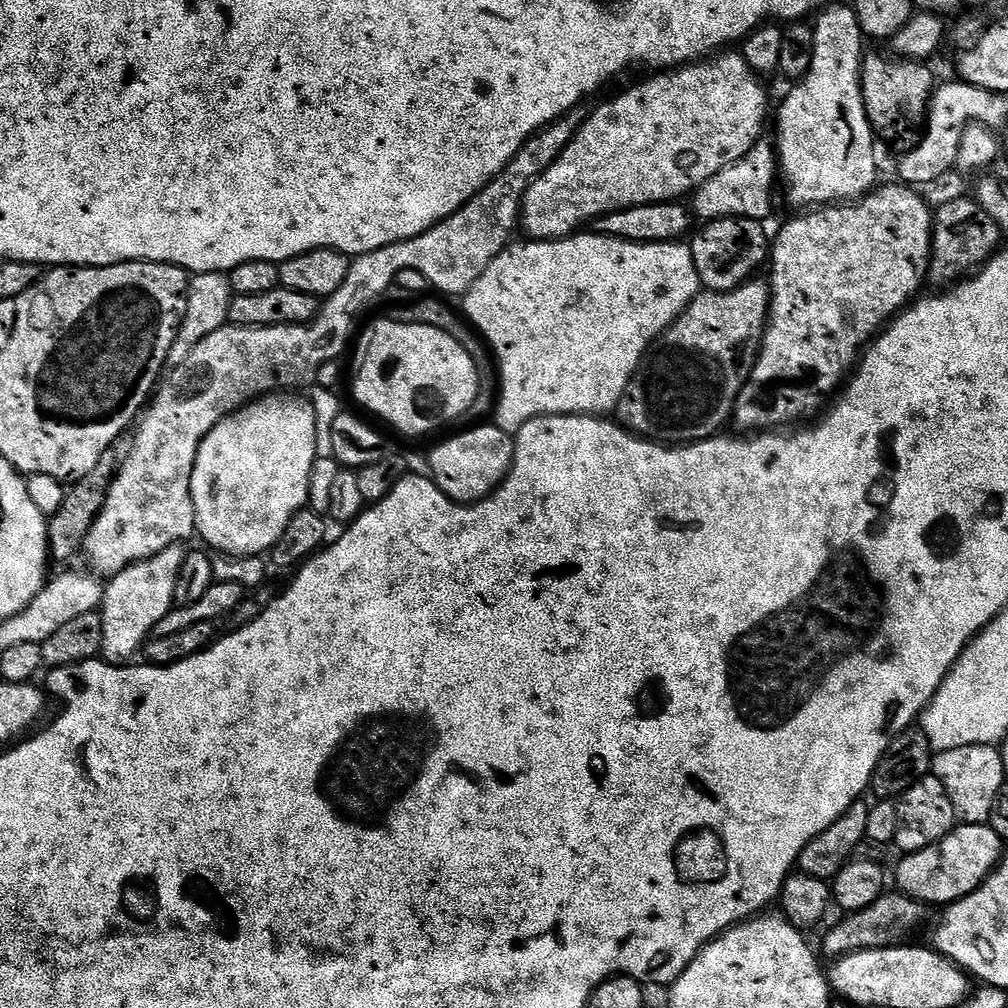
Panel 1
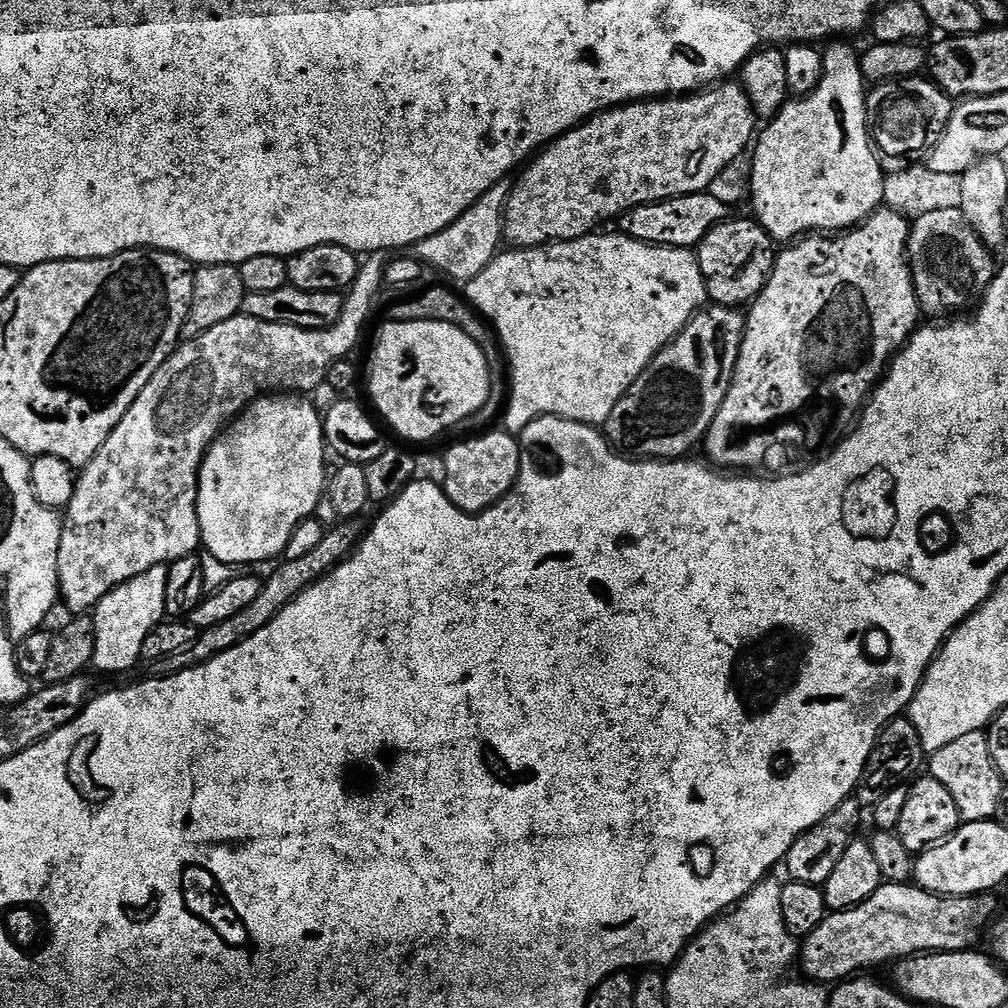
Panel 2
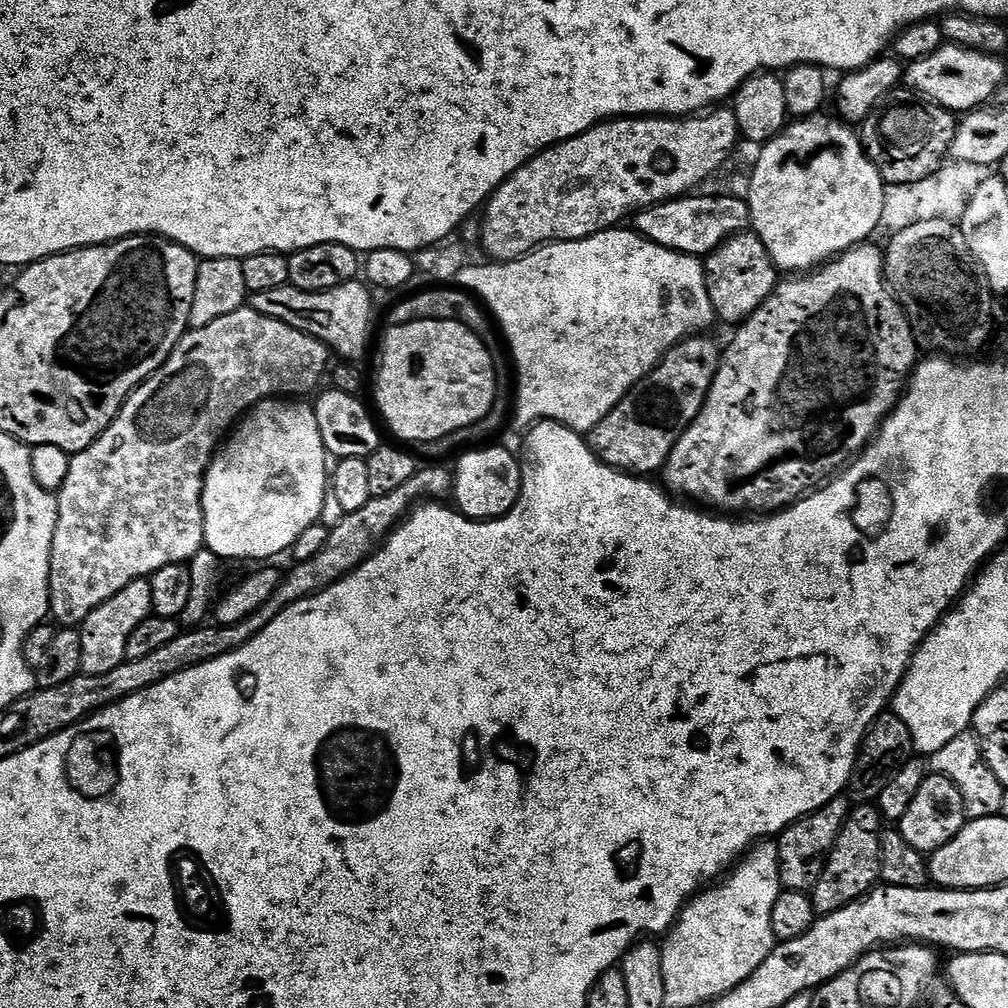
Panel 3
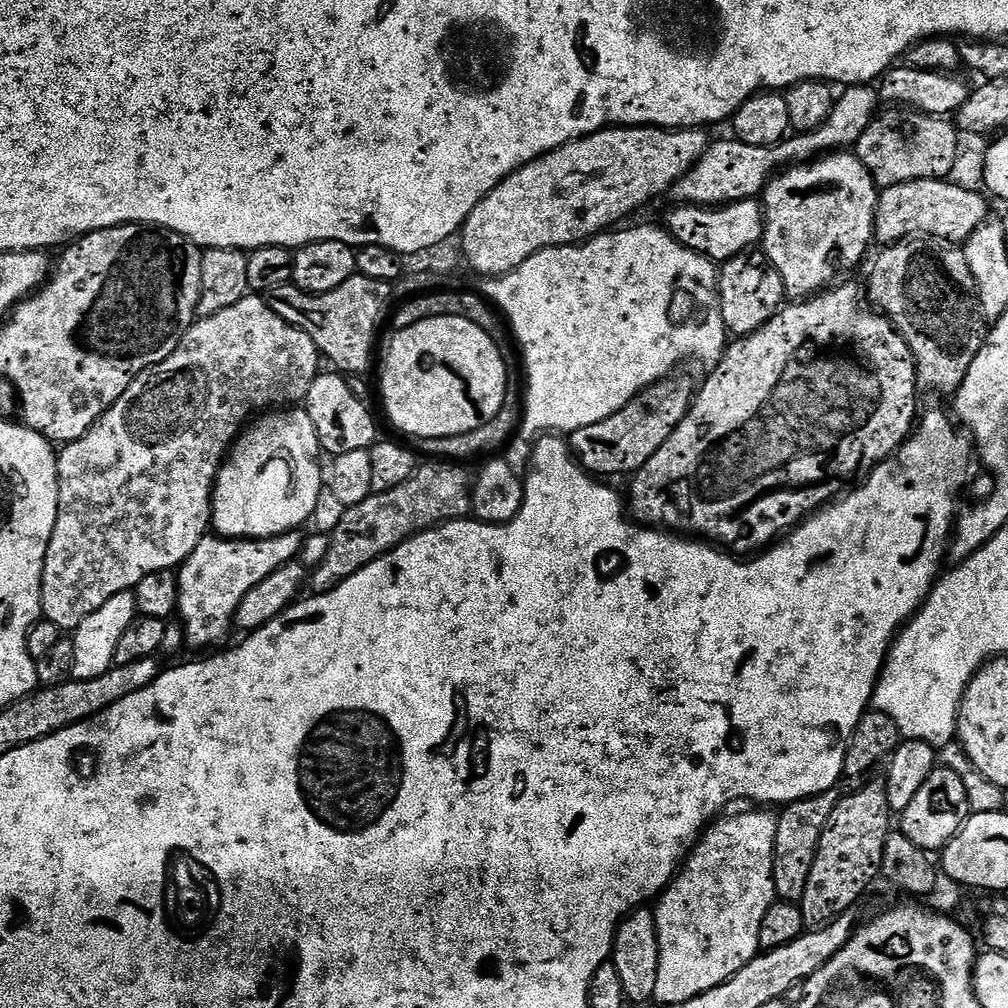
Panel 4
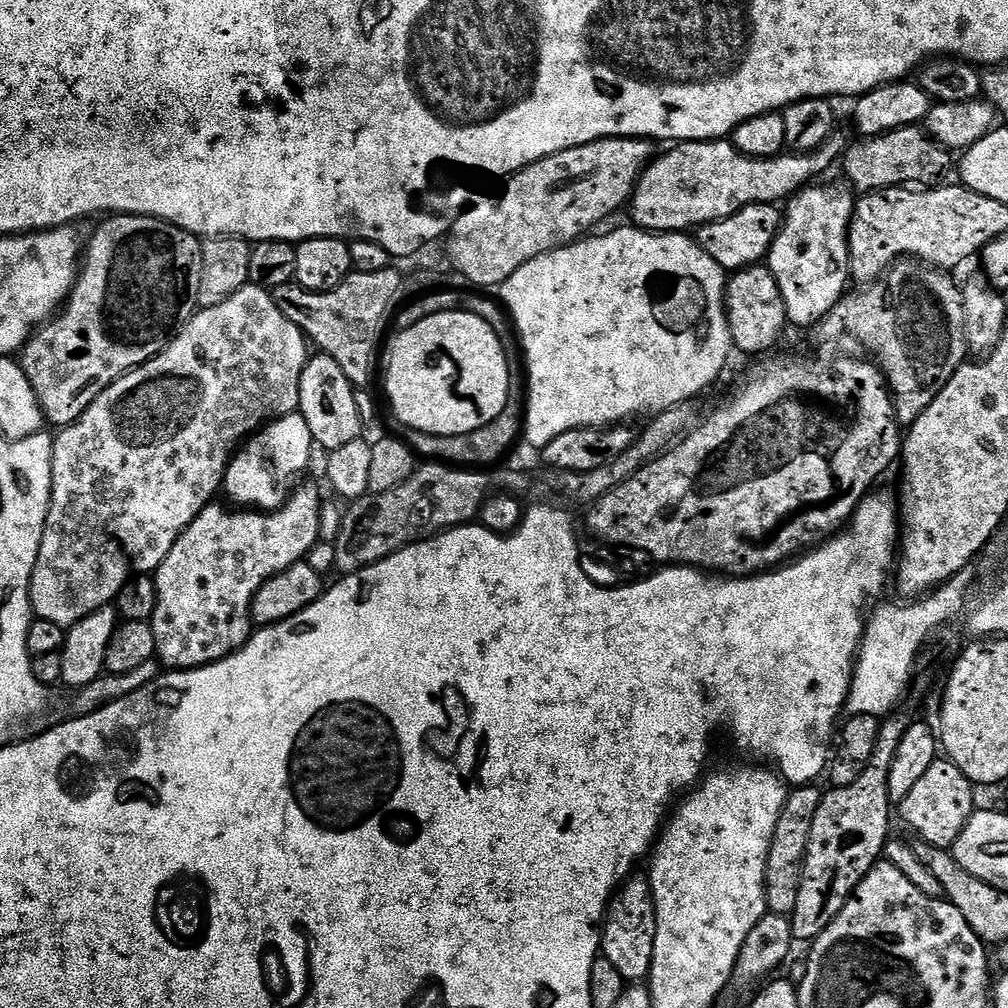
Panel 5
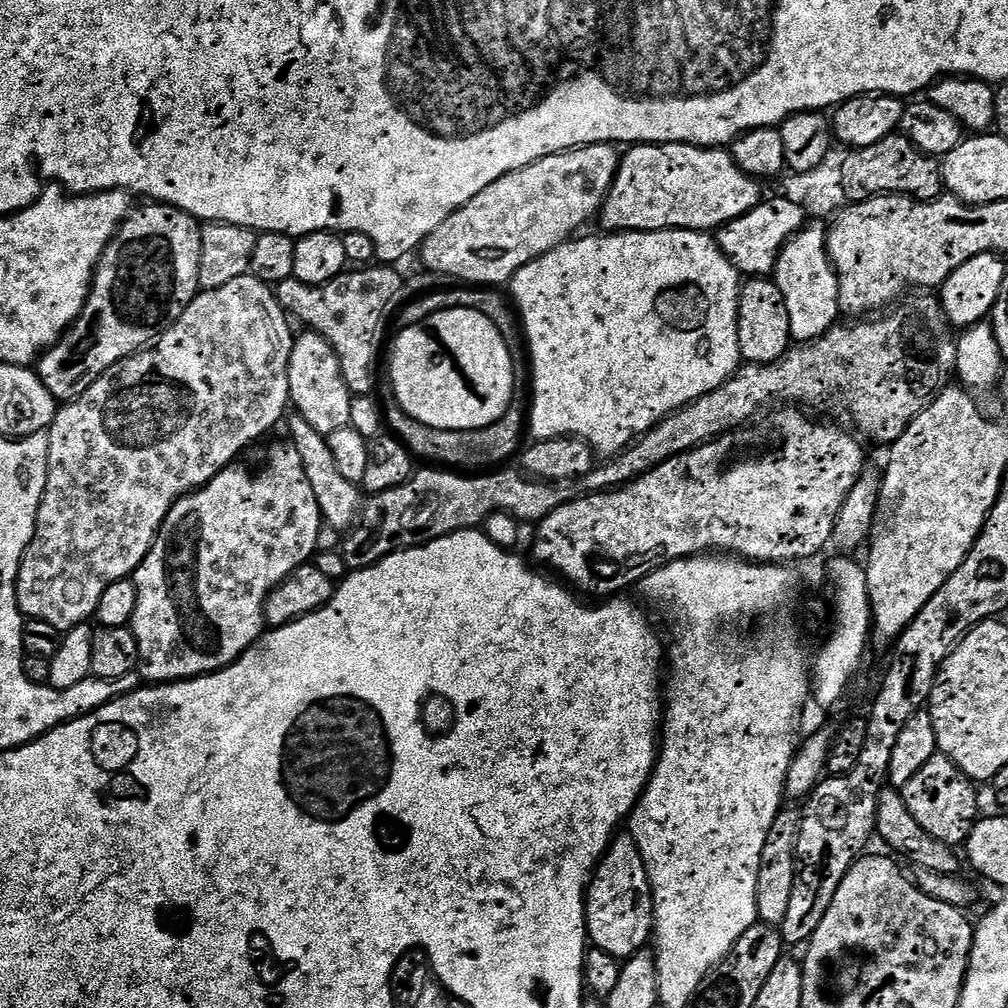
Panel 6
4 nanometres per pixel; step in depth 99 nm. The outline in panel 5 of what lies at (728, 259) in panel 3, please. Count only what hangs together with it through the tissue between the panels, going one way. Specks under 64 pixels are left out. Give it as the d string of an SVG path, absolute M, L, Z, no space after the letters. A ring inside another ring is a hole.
M766 266L733 271L727 277L724 298L732 347L737 353L756 356L759 352L770 351L783 338L784 328L789 327L786 302L782 302L782 290L778 290L778 282Z

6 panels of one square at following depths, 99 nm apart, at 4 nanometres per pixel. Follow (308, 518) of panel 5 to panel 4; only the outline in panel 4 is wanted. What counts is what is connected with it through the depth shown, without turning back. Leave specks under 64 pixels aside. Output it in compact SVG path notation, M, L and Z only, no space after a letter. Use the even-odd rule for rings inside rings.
M296 530L283 532L280 536L269 536L267 540L233 540L219 534L204 536L202 542L194 546L192 553L180 565L176 577L178 621L184 627L184 636L188 639L189 646L208 648L211 644L226 639L228 631L233 631L236 611L242 598L246 598L246 594L250 594L250 590L254 590L254 586L258 586L262 578L266 578L284 564L293 563L300 555L301 543L301 533Z

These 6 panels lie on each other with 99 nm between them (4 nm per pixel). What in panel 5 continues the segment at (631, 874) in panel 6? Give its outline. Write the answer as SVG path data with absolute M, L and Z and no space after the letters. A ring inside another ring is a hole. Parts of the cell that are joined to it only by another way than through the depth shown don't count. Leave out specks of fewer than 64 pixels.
M629 878L616 890L600 929L600 951L626 982L644 982L652 973L656 937L656 903L647 879Z

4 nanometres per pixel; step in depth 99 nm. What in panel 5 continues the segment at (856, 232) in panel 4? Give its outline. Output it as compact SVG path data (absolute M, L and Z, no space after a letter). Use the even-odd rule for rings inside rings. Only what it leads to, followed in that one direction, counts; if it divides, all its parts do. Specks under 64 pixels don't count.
M820 186L803 188L787 201L788 212L786 208L780 232L766 257L766 267L774 274L778 290L782 290L788 323L800 328L819 325L850 284L848 227L852 221L853 193L816 187Z

